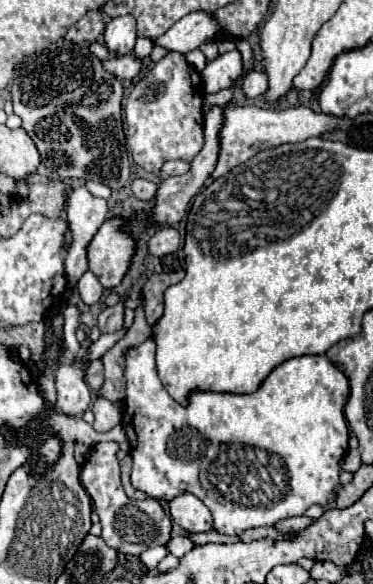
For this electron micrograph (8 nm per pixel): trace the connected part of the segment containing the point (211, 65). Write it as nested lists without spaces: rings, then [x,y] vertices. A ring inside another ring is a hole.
[[[237,49],[223,53],[217,59],[207,61],[207,67],[201,71],[203,87],[207,93],[227,89],[241,77],[241,73],[243,73],[241,53]]]

